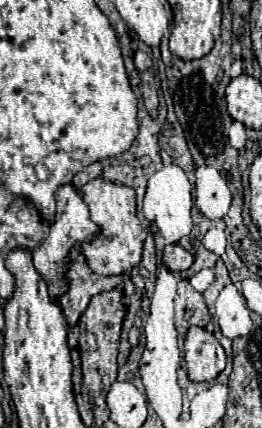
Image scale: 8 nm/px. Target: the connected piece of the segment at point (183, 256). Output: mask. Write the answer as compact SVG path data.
M168 244L164 248L164 264L172 272L182 272L194 264L194 256L180 244Z

